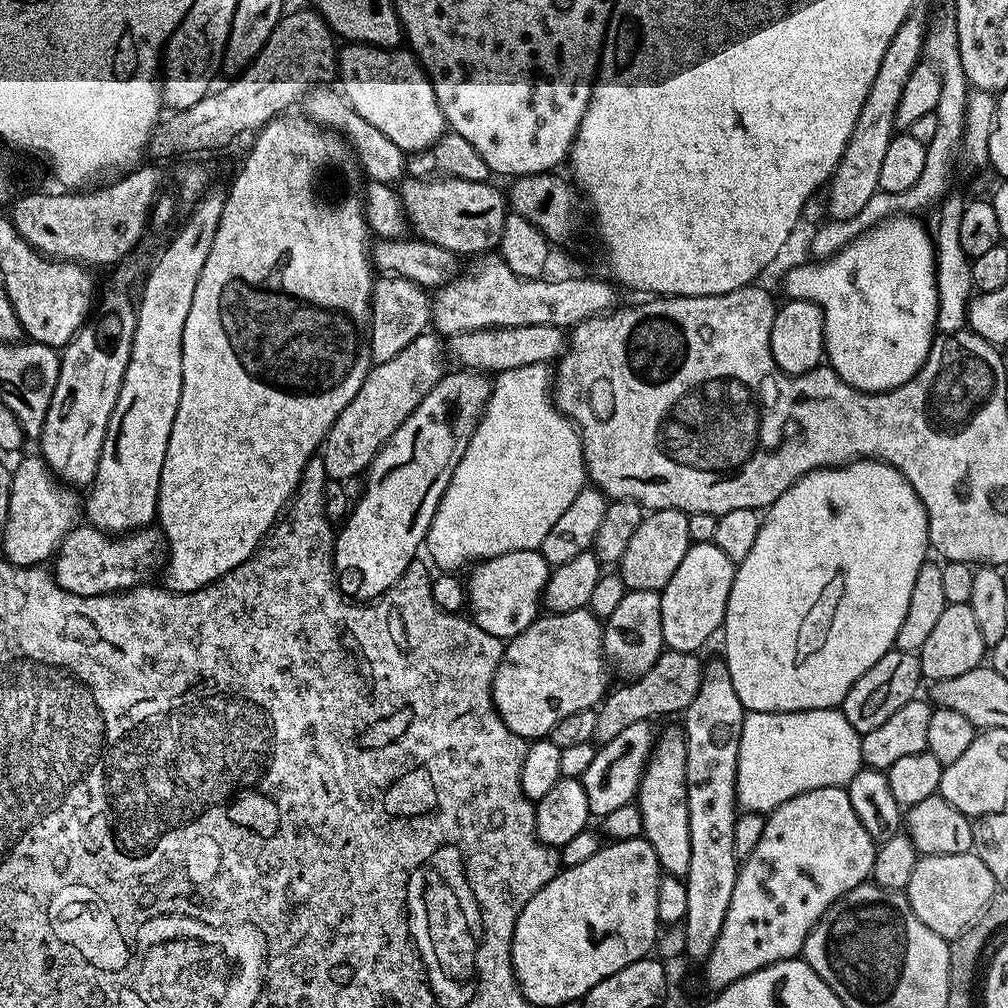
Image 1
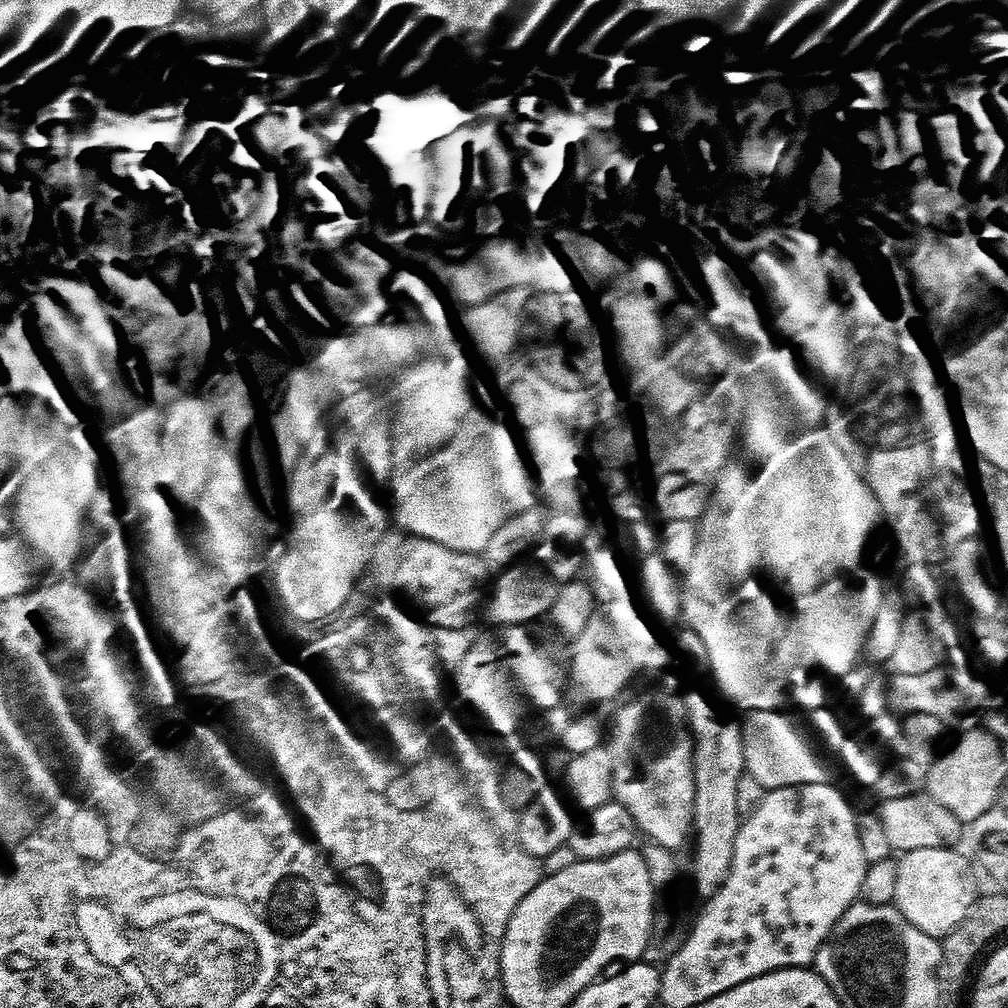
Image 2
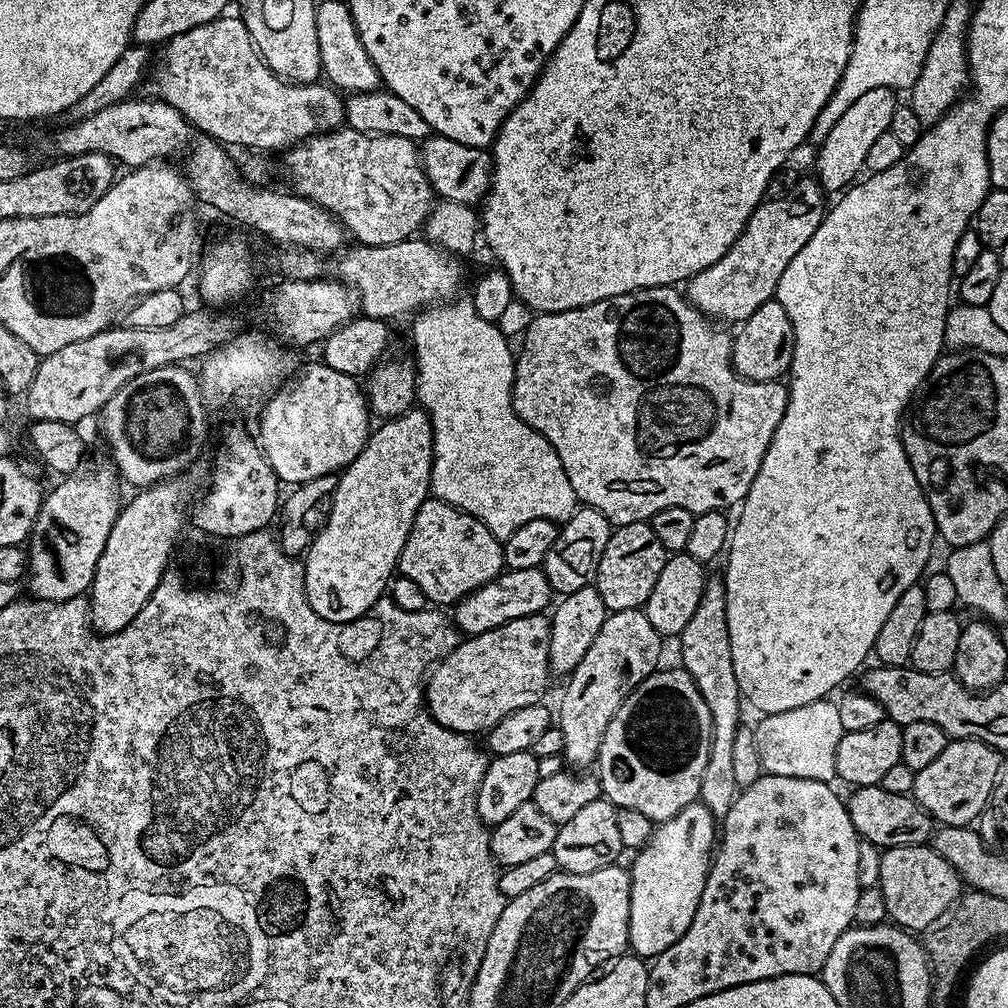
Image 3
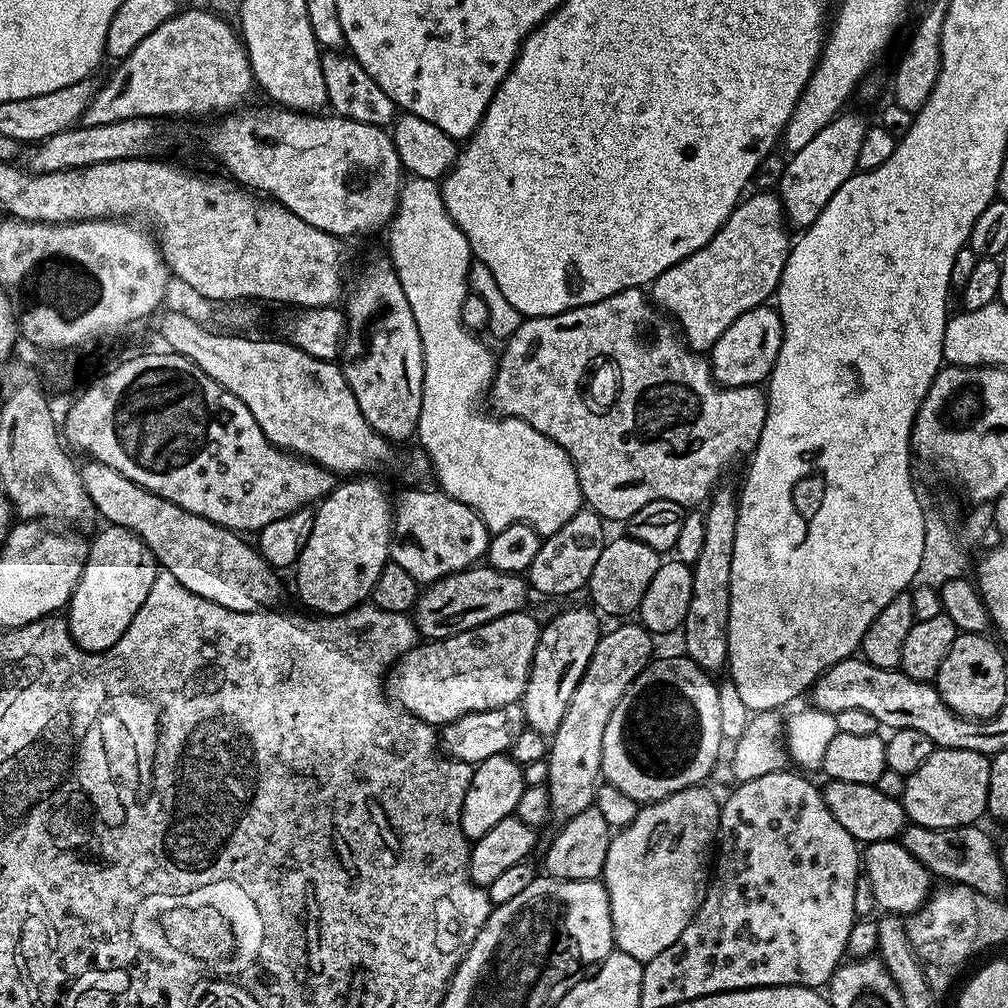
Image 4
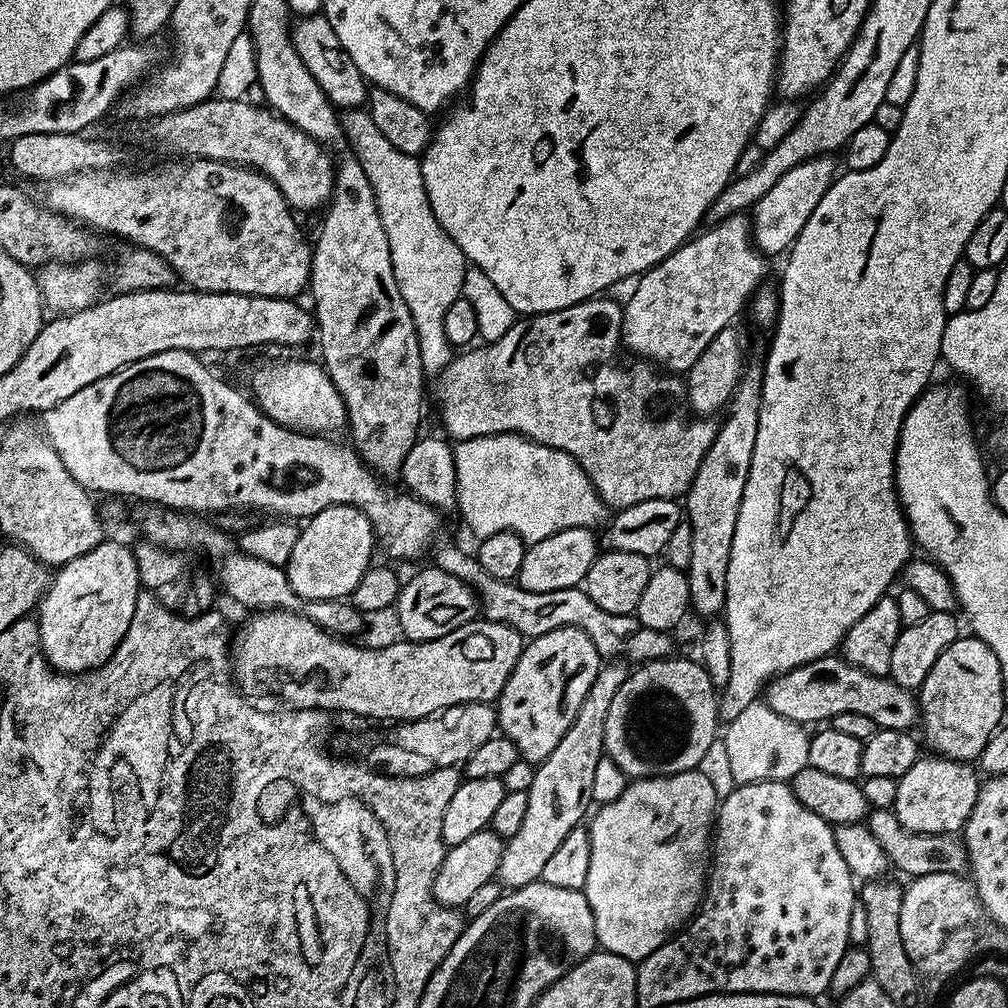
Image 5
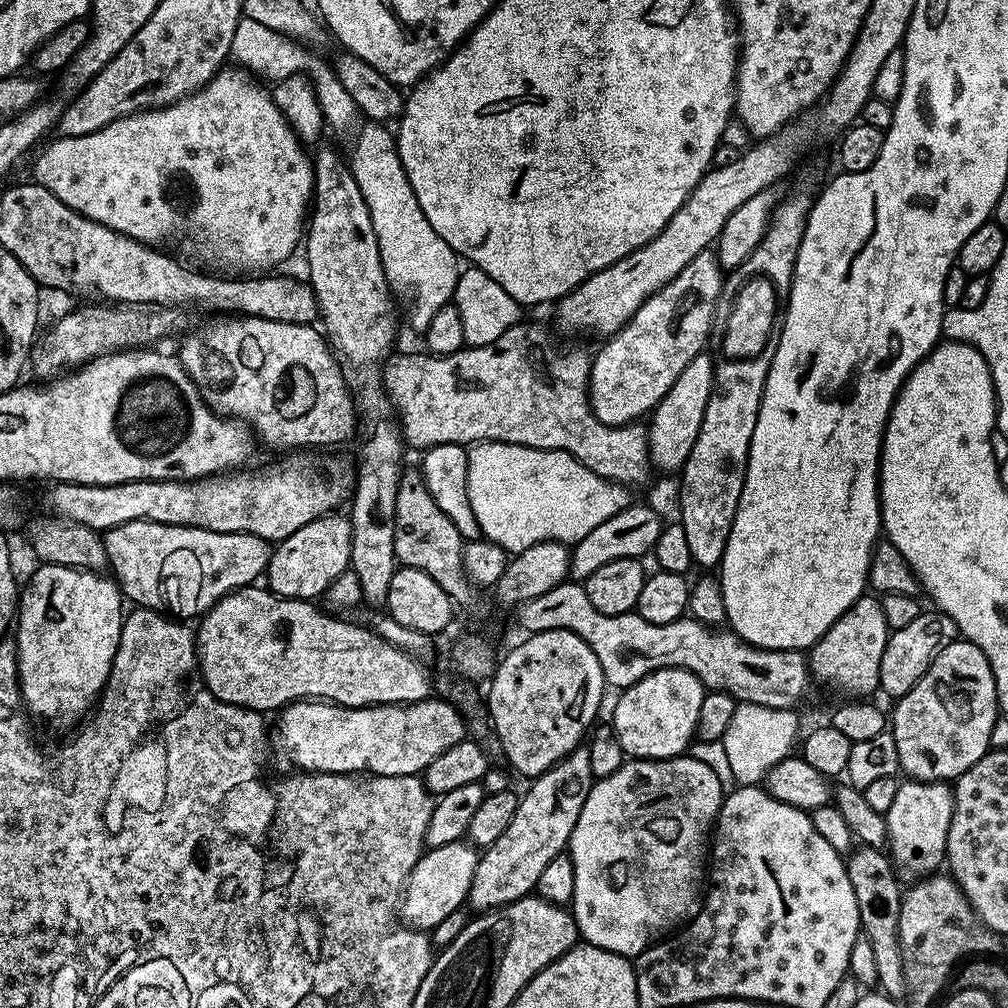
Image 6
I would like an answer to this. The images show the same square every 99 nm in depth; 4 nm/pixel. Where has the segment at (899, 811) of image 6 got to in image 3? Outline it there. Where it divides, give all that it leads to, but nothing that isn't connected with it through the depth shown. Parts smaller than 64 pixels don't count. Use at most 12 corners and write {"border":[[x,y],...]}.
{"border":[[949,739],[910,795],[949,828],[979,821],[1002,767],[981,740]]}

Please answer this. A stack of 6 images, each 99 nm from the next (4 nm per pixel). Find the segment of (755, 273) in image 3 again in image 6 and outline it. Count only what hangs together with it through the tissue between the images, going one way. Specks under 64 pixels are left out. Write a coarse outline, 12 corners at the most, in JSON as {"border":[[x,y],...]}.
{"border":[[715,251],[698,254],[592,356],[604,424],[647,417],[717,319]]}

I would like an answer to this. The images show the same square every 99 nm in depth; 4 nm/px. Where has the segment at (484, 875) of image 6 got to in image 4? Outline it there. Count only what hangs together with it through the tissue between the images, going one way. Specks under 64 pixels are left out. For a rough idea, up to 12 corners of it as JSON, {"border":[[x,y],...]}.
{"border":[[653,633],[601,635],[551,737],[553,817],[593,807],[602,734],[654,659]]}

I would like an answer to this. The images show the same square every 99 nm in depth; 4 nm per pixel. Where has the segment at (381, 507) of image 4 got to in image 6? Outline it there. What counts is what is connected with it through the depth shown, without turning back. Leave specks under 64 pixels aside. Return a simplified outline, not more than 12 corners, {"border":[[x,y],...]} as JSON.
{"border":[[329,514],[273,547],[266,584],[323,597],[352,559],[352,521]]}

